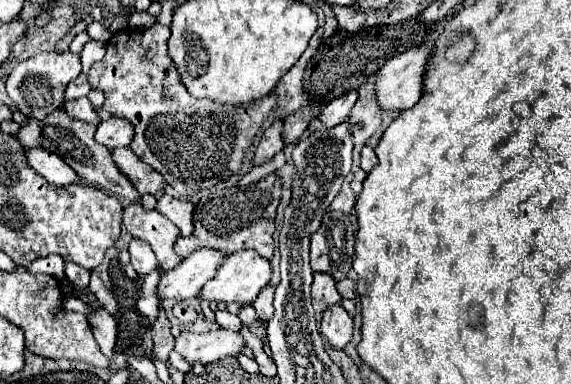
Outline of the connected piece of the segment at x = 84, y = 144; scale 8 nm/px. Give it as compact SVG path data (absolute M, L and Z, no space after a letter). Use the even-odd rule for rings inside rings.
M57 109L55 113L47 115L43 121L29 119L29 123L21 125L17 139L23 143L25 149L47 149L51 153L57 153L59 157L65 159L67 165L71 165L79 177L87 179L91 185L97 185L101 191L109 191L121 199L137 201L139 193L133 189L133 185L119 173L119 169L111 161L111 151L105 145L99 145L93 135L95 135L95 125L87 125L83 121L75 121L63 109Z

